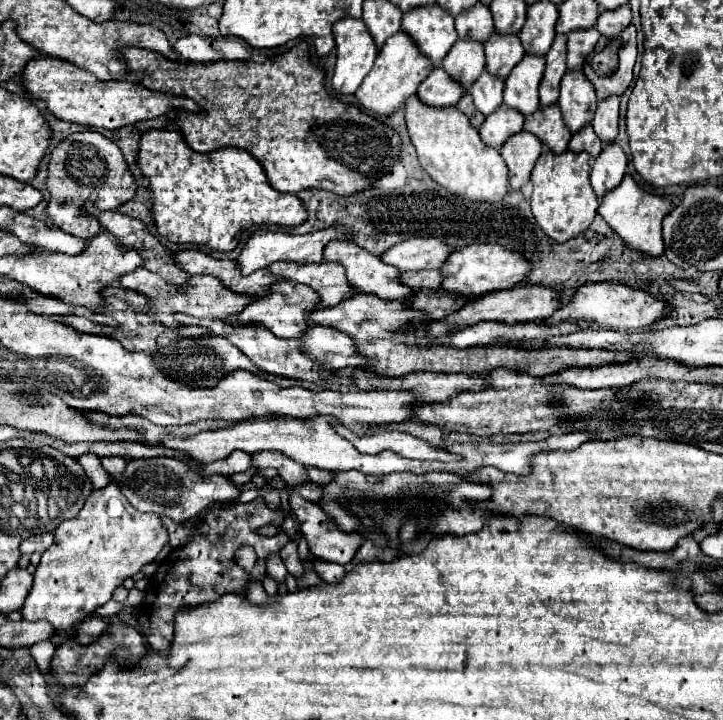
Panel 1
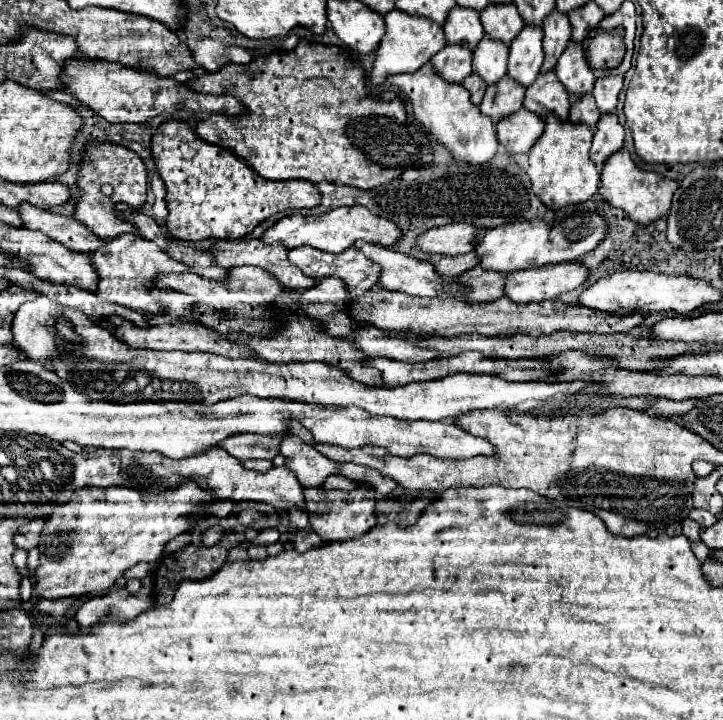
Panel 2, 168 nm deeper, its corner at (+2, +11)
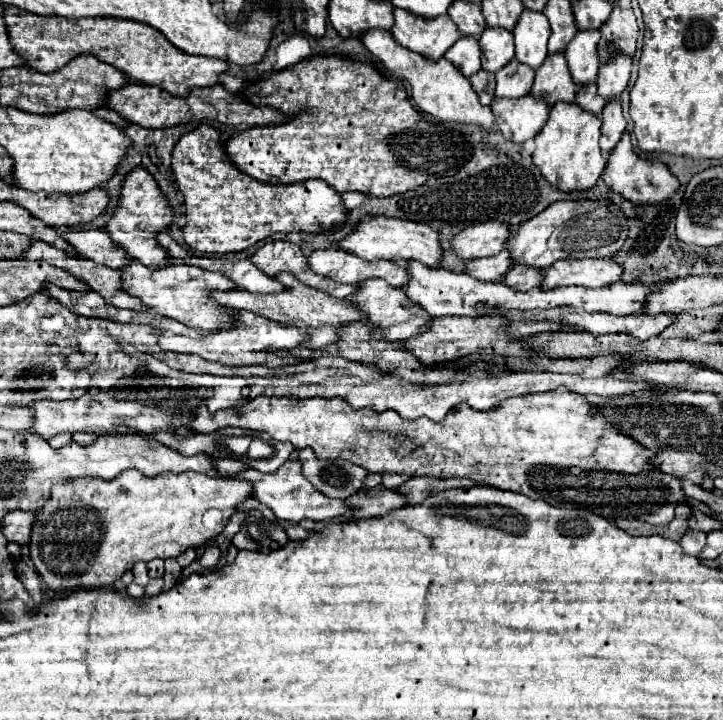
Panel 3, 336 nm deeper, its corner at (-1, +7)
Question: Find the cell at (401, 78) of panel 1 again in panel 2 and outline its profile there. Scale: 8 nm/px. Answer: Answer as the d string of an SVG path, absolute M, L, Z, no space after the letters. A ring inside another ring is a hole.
M391 10L385 16L385 26L387 26L387 32L381 38L379 48L375 50L375 60L373 60L371 78L369 78L371 86L381 86L389 78L389 74L419 70L423 64L427 64L427 60L435 52L439 52L447 44L445 36L443 36L443 28L439 28L433 20L409 16L409 14L399 12L399 10Z

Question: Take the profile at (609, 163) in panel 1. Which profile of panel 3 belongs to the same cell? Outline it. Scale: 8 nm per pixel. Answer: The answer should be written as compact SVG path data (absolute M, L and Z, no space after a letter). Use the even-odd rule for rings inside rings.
M614 98L610 102L606 102L604 110L602 110L602 138L600 138L600 148L604 152L604 156L620 142L624 130L626 130L626 120L622 116L622 108L620 108L620 98Z

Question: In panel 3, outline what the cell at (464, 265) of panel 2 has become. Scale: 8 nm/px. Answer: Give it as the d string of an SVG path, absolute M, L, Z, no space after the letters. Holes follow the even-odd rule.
M502 250L500 254L490 256L490 258L468 260L466 272L474 278L480 278L480 280L500 280L514 266L514 262L510 262L510 260L512 260L510 254L506 250Z

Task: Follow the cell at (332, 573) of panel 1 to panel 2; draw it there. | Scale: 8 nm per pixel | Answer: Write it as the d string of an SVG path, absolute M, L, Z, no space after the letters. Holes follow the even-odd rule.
M305 528L305 530L299 530L293 536L293 546L295 546L297 552L307 552L307 550L313 550L313 548L323 548L325 542L319 540L319 536L315 536L315 532Z

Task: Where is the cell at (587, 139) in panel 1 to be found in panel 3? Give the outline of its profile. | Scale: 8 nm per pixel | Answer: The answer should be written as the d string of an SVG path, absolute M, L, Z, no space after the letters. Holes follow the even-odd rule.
M596 82L592 84L586 84L586 86L580 86L578 92L576 92L576 100L574 100L580 108L588 110L588 112L594 112L594 114L600 114L606 100L602 100L602 96L598 96L598 86Z

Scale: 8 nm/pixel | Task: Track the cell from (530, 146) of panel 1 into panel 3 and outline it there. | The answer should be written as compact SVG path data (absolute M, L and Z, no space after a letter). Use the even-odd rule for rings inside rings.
M524 96L516 100L496 98L492 102L492 110L504 138L514 140L516 144L524 144L528 138L534 138L546 124L550 106L544 100Z

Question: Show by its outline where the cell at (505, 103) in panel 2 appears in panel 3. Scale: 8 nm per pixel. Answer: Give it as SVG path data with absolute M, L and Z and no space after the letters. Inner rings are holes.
M514 58L496 72L496 98L522 98L530 92L532 82L534 70Z

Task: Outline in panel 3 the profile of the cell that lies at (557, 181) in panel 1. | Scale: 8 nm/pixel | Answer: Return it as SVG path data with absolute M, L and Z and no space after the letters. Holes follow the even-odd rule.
M558 102L552 106L548 122L536 134L536 150L532 158L542 176L546 176L546 180L550 180L554 188L564 192L588 190L598 182L606 164L598 146L600 126L600 116L578 108L578 104L574 102Z

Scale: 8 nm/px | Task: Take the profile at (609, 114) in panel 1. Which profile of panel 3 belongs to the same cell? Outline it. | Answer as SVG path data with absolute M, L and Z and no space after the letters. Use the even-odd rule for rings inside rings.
M616 54L608 62L604 62L598 70L598 94L604 100L620 98L624 88L628 86L630 80L630 70L632 70L632 58L626 54Z

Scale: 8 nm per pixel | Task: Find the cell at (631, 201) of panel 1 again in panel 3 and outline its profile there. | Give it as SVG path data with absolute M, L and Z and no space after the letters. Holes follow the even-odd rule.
M624 132L622 140L616 144L616 148L610 152L610 158L608 158L608 164L602 172L602 178L604 182L618 194L622 194L624 198L628 198L630 202L634 204L652 204L652 202L658 202L658 200L666 200L670 198L678 188L680 188L680 182L676 180L676 176L668 170L666 164L658 162L658 160L644 160L640 158L634 150L632 150L632 144L630 144L630 134Z

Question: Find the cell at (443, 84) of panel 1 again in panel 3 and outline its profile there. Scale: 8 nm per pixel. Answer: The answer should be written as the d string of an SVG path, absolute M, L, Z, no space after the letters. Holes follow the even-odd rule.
M462 36L446 54L446 60L450 60L466 78L470 78L474 72L480 70L480 46L478 40L472 36Z

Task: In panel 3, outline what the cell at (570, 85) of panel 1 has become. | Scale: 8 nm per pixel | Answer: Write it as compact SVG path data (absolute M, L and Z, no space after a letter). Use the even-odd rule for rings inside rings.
M578 30L570 44L566 46L568 68L576 84L588 84L596 80L600 68L598 42L600 30Z

